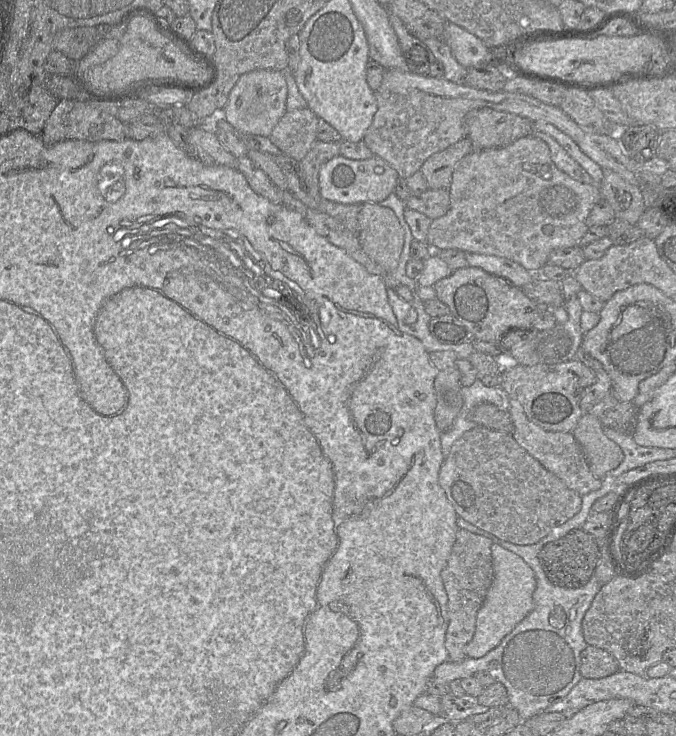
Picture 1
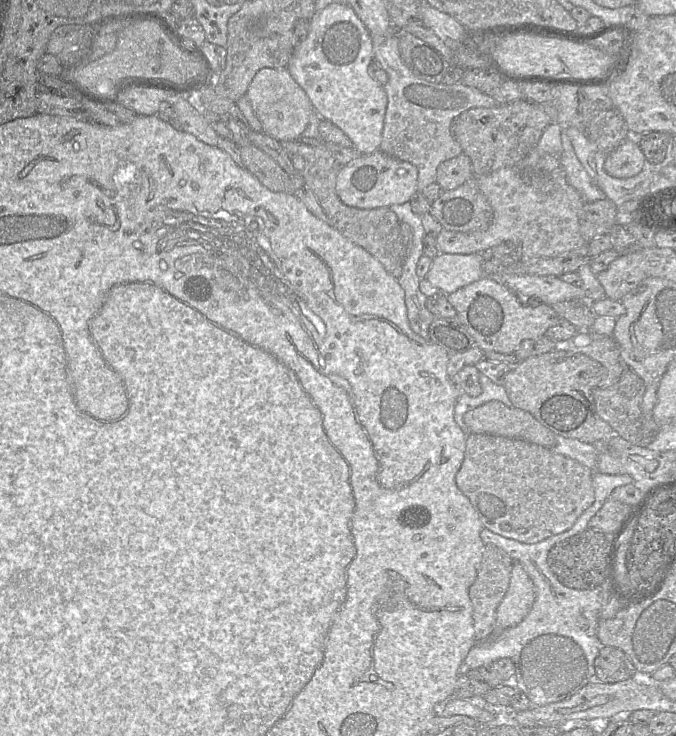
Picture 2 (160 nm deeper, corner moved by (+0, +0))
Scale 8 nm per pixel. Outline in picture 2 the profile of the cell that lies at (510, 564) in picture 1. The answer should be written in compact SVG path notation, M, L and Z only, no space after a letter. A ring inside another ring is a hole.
M514 562L509 588L497 608L495 629L490 639L519 624L530 611L535 599L534 585L523 569Z

